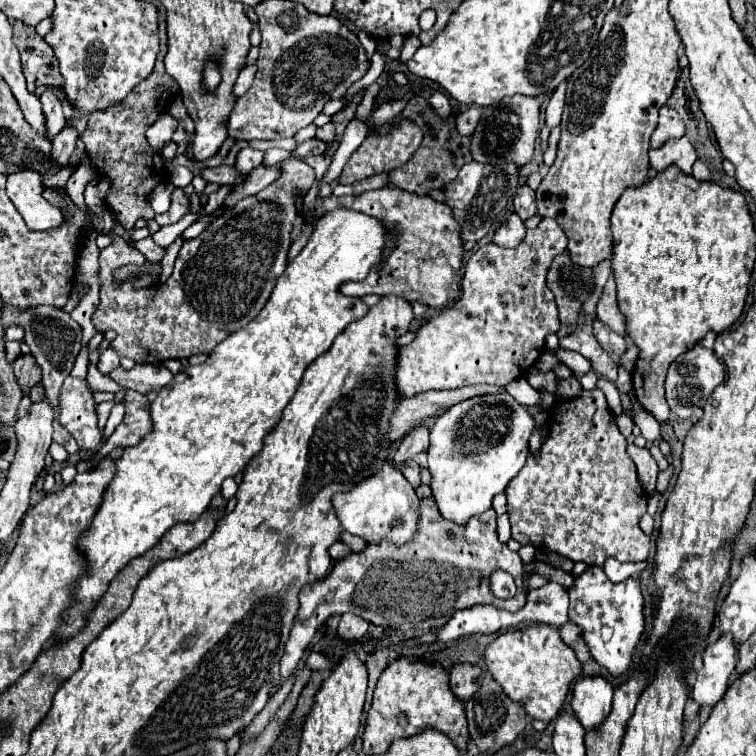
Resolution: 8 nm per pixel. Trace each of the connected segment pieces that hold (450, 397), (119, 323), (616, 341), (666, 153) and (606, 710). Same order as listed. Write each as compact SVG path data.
M468 386L468 388L460 388L460 390L444 390L444 392L422 392L416 394L412 398L402 398L394 410L394 414L390 416L390 428L388 428L388 438L390 442L400 440L402 436L406 436L416 424L430 420L432 416L448 410L450 406L454 406L456 402L474 398L474 396L482 396L482 394L494 394L498 392L498 386Z
M284 160L282 178L256 196L242 198L234 208L194 240L186 240L176 258L172 276L152 288L132 288L130 282L116 284L112 270L124 264L144 264L144 256L130 248L128 242L114 232L114 216L104 206L92 206L92 228L112 238L112 244L100 250L100 306L92 316L98 330L116 330L112 348L120 358L132 358L138 364L160 364L168 358L190 358L192 354L208 354L216 344L232 332L244 328L266 304L276 280L286 270L286 254L292 244L292 230L298 218L294 206L296 192L308 190L314 172L300 160Z
M600 320L594 322L594 336L596 336L598 344L610 354L610 358L612 358L614 362L618 362L620 356L622 356L622 352L626 350L626 338L620 336L620 334L616 334L614 330L610 330L610 328L608 328L606 324L602 324Z
M686 136L678 140L668 140L658 150L650 150L650 166L656 172L666 170L668 166L678 166L684 174L692 174L692 164L696 162L696 152Z
M602 676L578 678L572 690L572 710L586 730L594 730L612 710L612 684Z

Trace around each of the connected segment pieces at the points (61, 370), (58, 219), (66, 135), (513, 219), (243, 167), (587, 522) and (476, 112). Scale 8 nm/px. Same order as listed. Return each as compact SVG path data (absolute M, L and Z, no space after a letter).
M4 306L4 326L8 324L22 324L26 330L26 344L32 350L32 356L36 358L36 364L42 368L42 384L48 394L48 402L52 402L52 408L56 412L58 406L58 394L64 378L70 374L74 360L82 348L82 330L80 326L60 308L54 306L36 306L36 310L12 310L12 306Z
M16 172L8 176L6 194L22 214L26 226L36 232L48 232L64 222L64 214L58 206L50 204L42 196L42 182L36 172Z
M66 126L56 138L52 138L52 162L58 162L60 166L66 166L68 164L68 158L70 154L74 152L74 146L76 146L76 140L78 140L78 130L76 128L70 128Z
M510 214L506 224L502 224L498 228L498 232L494 234L494 244L502 246L502 248L512 248L524 240L524 234L526 234L524 222L516 214Z
M244 148L238 152L236 156L236 168L240 168L240 174L250 174L256 166L262 164L262 156L264 152L260 150L252 150L252 148Z
M600 388L582 390L580 396L554 404L552 410L548 412L548 426L546 426L546 430L548 430L548 434L546 434L546 440L540 446L540 452L536 456L532 456L532 454L528 456L524 468L508 482L508 488L506 488L508 516L510 516L510 524L512 524L512 538L516 542L520 542L522 546L532 544L538 550L550 550L554 554L560 554L560 556L572 560L572 562L584 562L588 566L602 566L608 556L616 558L618 562L642 562L642 560L646 560L648 550L650 550L650 536L646 536L640 530L638 520L646 514L646 500L648 500L648 496L646 496L646 492L642 490L642 486L640 486L640 482L636 478L636 466L634 466L632 458L626 452L626 438L620 434L620 430L618 430L618 426L614 422L614 416L608 410L604 392Z
M466 108L462 114L458 114L456 118L456 130L462 134L462 136L470 136L480 120L480 114L482 114L482 108Z

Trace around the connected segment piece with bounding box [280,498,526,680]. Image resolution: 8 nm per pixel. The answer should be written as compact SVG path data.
M424 498L420 500L418 530L408 544L394 546L386 540L368 542L362 552L352 552L338 560L324 580L306 584L300 590L300 608L284 644L280 678L286 680L294 674L304 656L304 648L316 634L318 626L332 614L352 612L376 626L390 626L402 632L428 632L432 630L428 628L428 616L432 622L430 626L438 628L444 626L444 622L448 622L448 618L452 618L452 614L460 608L476 604L494 604L504 608L506 600L498 600L490 592L490 574L496 570L512 574L518 590L516 596L508 600L508 610L520 610L526 602L526 592L522 590L522 560L516 552L508 550L506 544L498 542L494 510L486 510L484 514L472 518L466 526L456 526L452 522L444 522L440 514L436 514L432 498Z

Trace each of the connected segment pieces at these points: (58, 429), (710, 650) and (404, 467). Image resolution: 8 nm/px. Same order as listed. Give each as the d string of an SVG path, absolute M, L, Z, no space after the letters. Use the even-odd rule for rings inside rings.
M56 420L56 422L53 422L53 436L52 441L56 442L60 445L62 445L66 451L71 455L74 454L74 452L78 452L78 446L76 446L76 440L60 426L60 422Z
M720 634L720 638L706 646L702 654L704 666L696 676L692 686L692 698L700 706L714 706L724 698L728 680L736 668L736 646L730 634Z
M412 460L402 462L402 464L400 464L400 472L404 474L404 478L406 478L414 488L420 486L420 466L418 466L416 462L412 462Z

